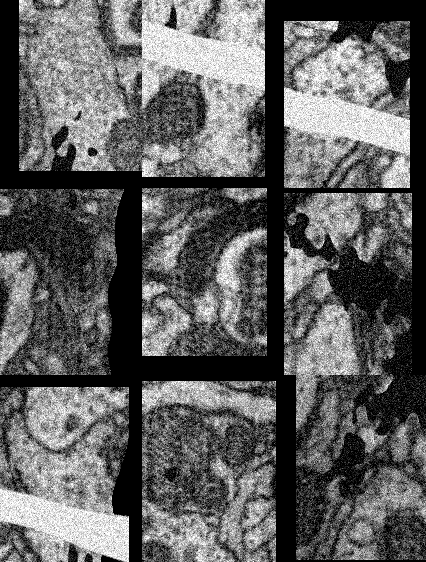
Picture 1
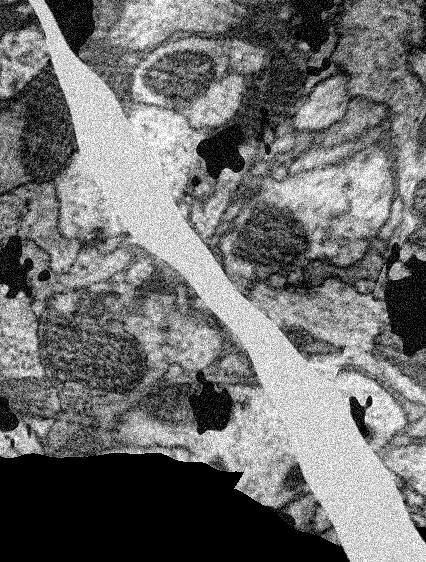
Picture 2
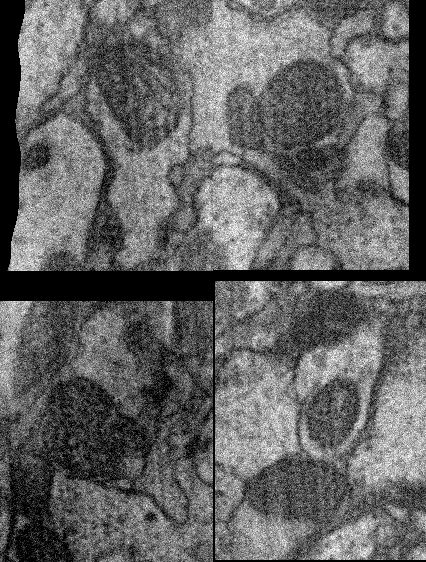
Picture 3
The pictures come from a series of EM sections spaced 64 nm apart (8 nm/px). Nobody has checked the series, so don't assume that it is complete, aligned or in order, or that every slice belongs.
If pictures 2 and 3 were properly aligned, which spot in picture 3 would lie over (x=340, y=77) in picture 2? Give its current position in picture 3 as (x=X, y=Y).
(x=330, y=262)

